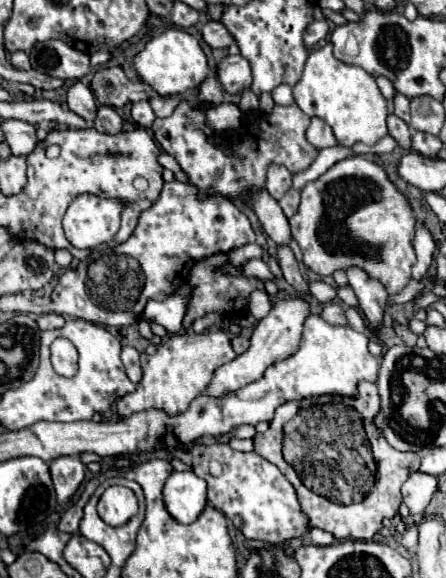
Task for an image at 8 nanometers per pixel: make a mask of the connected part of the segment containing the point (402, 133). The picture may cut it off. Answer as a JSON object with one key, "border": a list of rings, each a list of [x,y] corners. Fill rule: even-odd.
{"border":[[[388,115],[388,133],[400,143],[402,149],[410,149],[410,141],[412,141],[412,133],[408,129],[408,125],[396,117],[396,115]]]}

